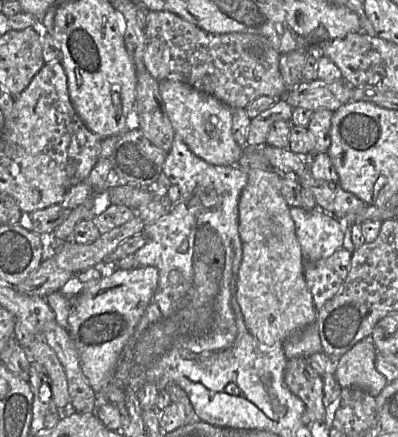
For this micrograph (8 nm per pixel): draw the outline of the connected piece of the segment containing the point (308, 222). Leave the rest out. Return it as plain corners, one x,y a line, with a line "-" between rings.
319,207
312,211
290,208
304,262
316,262
343,246
344,224

